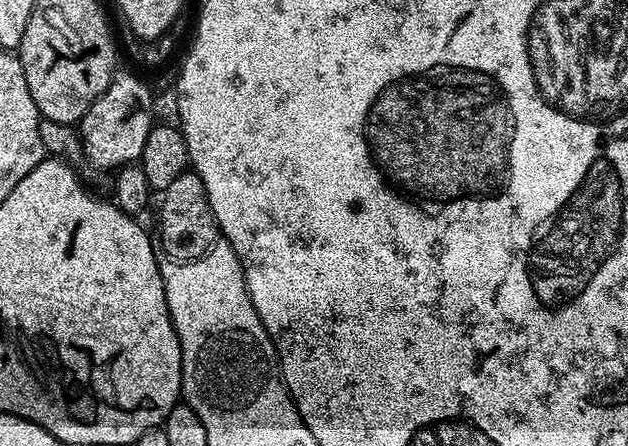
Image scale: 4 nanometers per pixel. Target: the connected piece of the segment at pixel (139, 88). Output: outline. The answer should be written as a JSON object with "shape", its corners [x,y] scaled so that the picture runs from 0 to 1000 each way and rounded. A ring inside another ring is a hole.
{"shape":[[[188,155],[180,164],[180,179],[174,184],[174,197],[167,202],[139,244],[139,253],[126,278],[129,323],[134,330],[134,354],[148,374],[204,374],[217,368],[228,343],[228,325],[234,325],[234,307],[244,294],[244,204],[212,159]]]}

